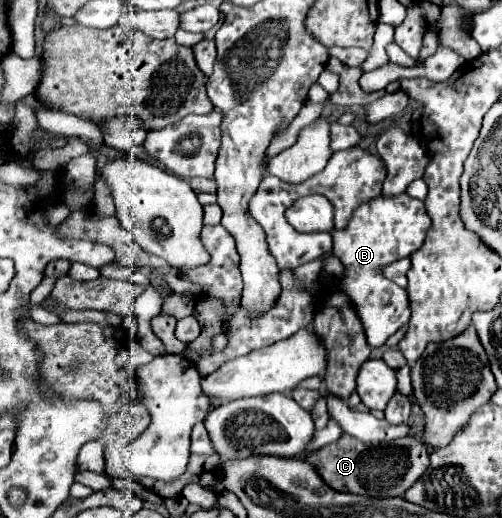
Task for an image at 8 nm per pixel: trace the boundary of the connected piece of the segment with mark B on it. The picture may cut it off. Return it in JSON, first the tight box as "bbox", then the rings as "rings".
{"bbox":[333,196,431,348],"rings":[[[379,196],[361,204],[345,230],[333,232],[333,254],[345,266],[341,276],[347,276],[347,296],[357,312],[371,348],[381,348],[385,340],[395,334],[409,320],[407,292],[383,276],[385,262],[411,256],[421,248],[425,234],[431,226],[423,200],[401,196]]]}

